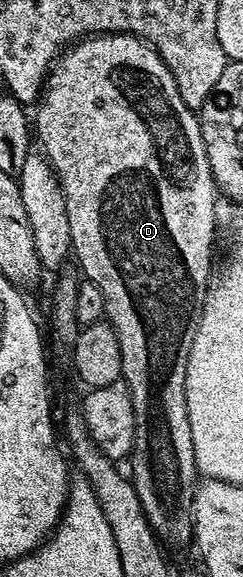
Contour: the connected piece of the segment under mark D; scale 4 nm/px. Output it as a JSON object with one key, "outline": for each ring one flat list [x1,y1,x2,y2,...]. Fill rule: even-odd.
{"outline":[[96,34,87,36,63,49,50,68,40,95,40,101,32,114,32,130,41,153,45,154,54,174,58,177,58,186,68,208,68,228,72,228,72,254,82,265,81,273,85,281,96,284,104,296,104,318,116,332,116,340,120,344,120,360,122,361,121,381,125,382,134,413,134,449,128,459,129,477,136,488,136,496,140,496,140,508,144,508,144,516,154,529,154,536,163,547,178,546,182,538,189,539,194,529,194,519,190,506,194,503,196,489,196,467,194,449,192,448,192,428,188,424,188,404,186,403,186,369,188,368,188,352,192,348,192,340,196,336,198,316,200,313,200,290,198,282,202,282,210,274,210,257,214,254,214,194,216,187,214,177,208,164,208,156,202,139,202,124,199,115,180,100,180,92,176,88,176,80,172,72,164,64,164,60,142,38,135,34]]}

